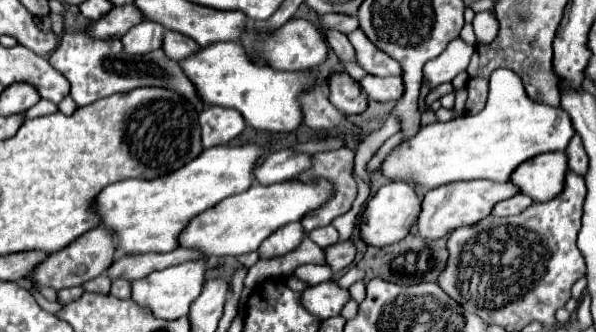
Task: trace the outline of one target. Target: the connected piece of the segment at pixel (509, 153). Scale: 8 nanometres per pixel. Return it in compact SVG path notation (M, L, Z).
M497 69L491 75L491 93L487 105L477 115L457 117L453 121L429 123L411 137L411 141L401 141L381 163L381 173L389 181L403 181L419 191L429 191L439 185L455 183L455 181L473 181L473 179L489 179L489 181L509 181L509 175L523 161L549 151L565 151L567 143L575 135L571 127L571 119L563 109L553 109L543 103L535 103L527 97L521 79L509 69Z

